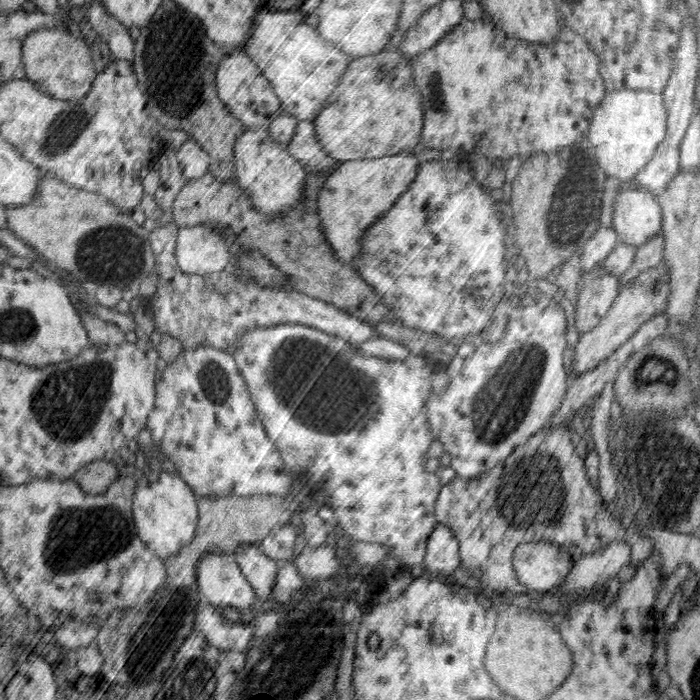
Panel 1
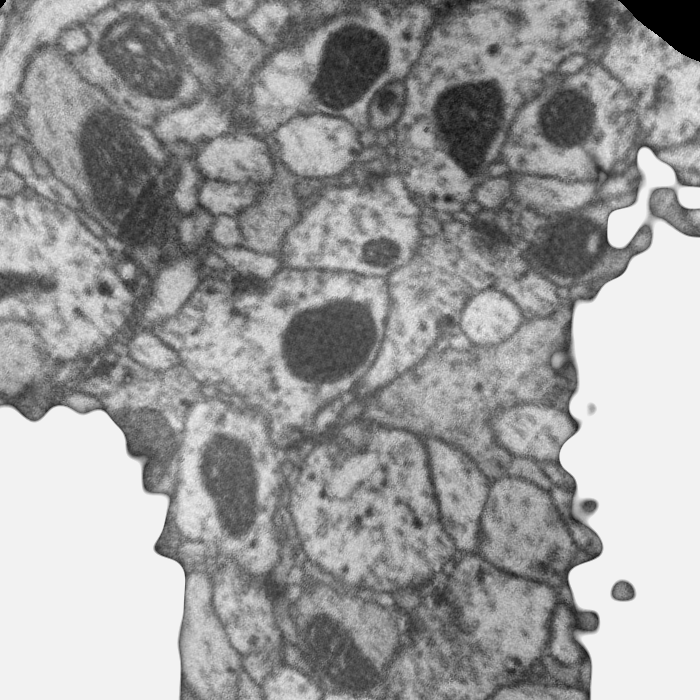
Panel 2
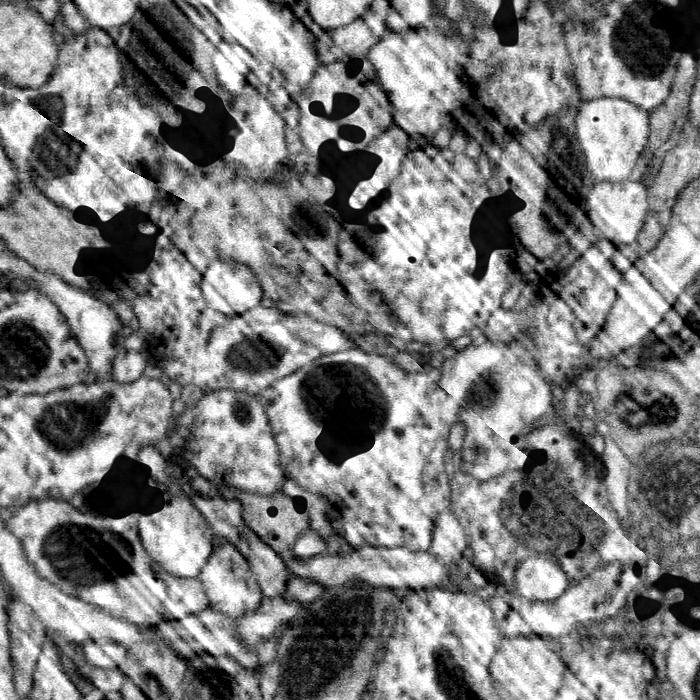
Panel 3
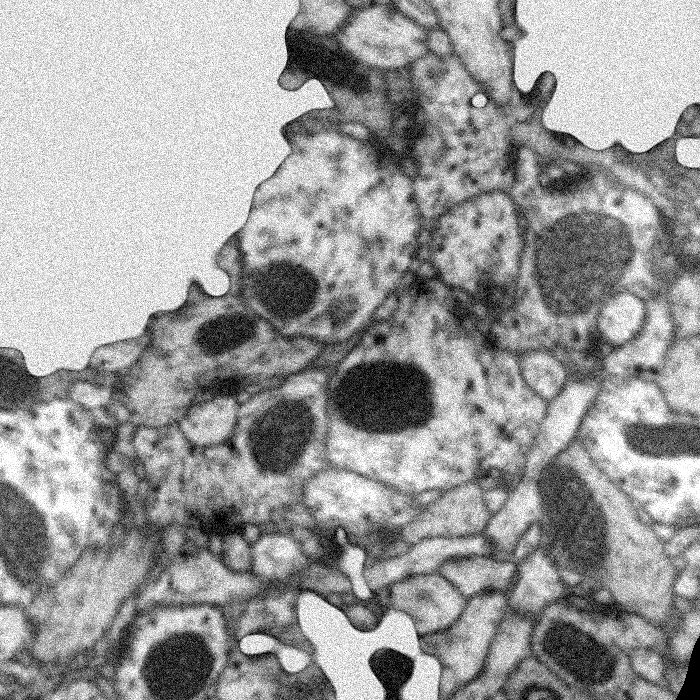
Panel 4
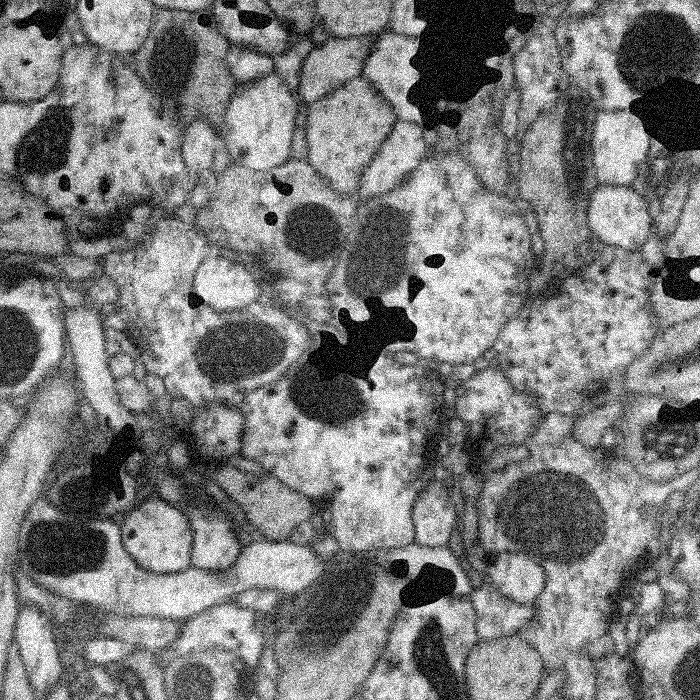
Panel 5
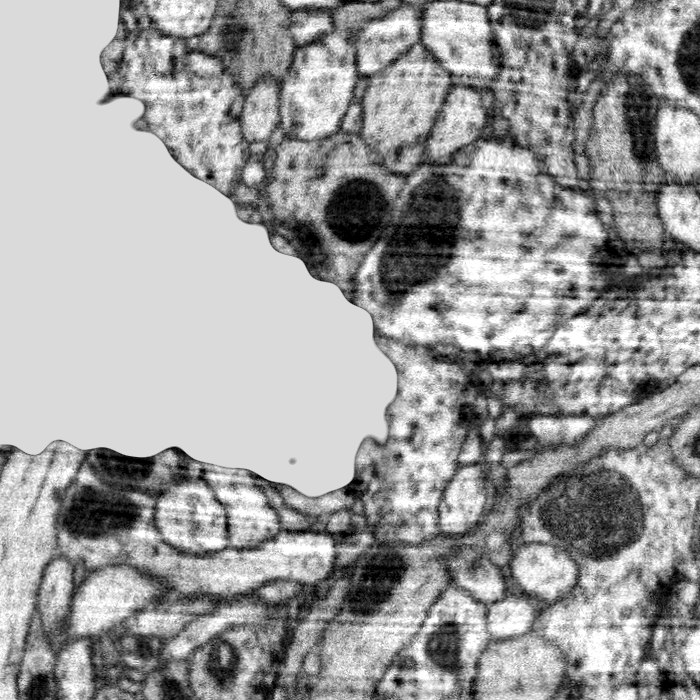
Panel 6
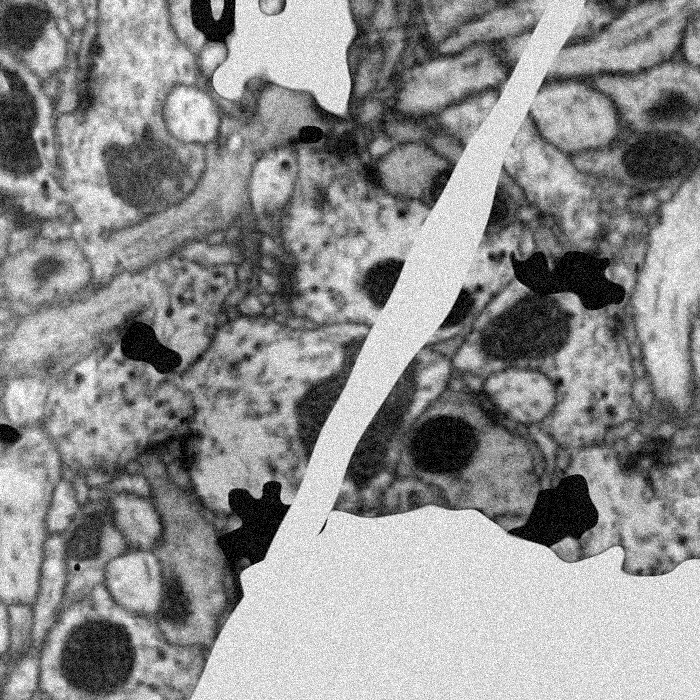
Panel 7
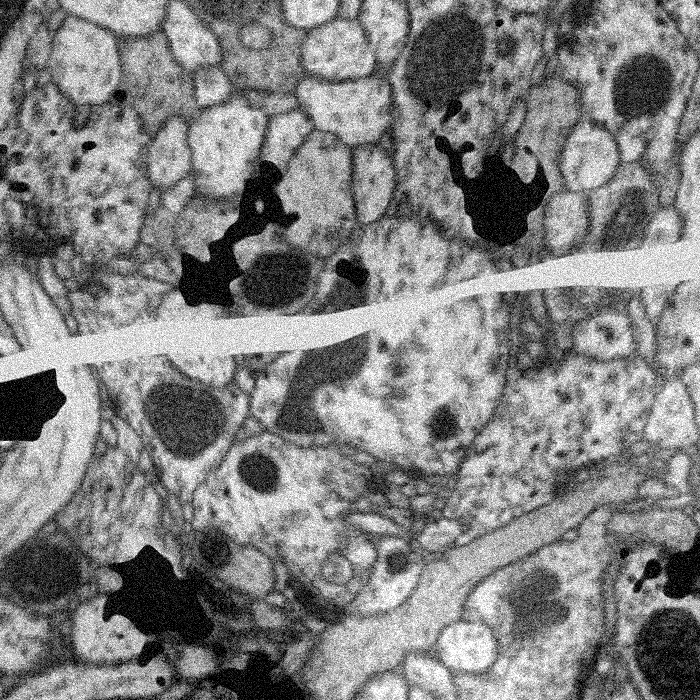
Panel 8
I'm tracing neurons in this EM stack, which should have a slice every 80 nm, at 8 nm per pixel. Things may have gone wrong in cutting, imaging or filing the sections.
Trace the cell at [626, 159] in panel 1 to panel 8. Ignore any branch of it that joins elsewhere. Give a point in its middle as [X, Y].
[589, 158]

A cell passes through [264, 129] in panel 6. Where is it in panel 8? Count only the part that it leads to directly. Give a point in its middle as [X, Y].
[170, 163]

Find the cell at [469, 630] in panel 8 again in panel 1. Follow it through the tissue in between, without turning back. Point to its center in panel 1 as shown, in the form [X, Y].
[539, 566]

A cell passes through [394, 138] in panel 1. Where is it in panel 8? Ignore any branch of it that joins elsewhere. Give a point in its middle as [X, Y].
[314, 202]

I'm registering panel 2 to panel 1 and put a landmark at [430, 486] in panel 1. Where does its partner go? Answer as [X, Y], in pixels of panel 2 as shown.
[208, 369]

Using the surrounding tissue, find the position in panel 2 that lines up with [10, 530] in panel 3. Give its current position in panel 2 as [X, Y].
[412, 13]

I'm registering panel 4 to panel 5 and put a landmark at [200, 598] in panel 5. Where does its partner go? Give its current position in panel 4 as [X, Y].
[498, 602]

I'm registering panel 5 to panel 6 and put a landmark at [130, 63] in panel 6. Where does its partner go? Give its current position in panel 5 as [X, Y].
[65, 86]

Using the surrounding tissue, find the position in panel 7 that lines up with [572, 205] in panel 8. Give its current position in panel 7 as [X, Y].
[146, 541]

